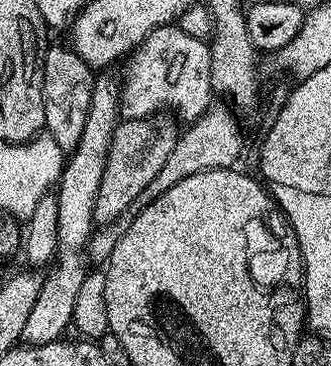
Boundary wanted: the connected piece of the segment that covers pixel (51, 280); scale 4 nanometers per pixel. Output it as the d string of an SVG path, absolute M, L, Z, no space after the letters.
M102 80L95 81L84 133L77 148L65 159L62 176L56 183L59 202L57 261L53 263L54 268L49 273L45 273L40 296L36 296L36 304L32 304L32 312L28 312L28 320L24 320L21 337L23 343L43 346L49 342L57 342L65 335L62 333L66 329L68 331L71 329L76 295L79 294L80 284L84 284L88 273L88 260L83 247L87 245L96 229L94 220L96 192L100 188L100 180L106 167L106 153L110 147L110 137L118 123L119 112L120 98L117 89L107 86Z

